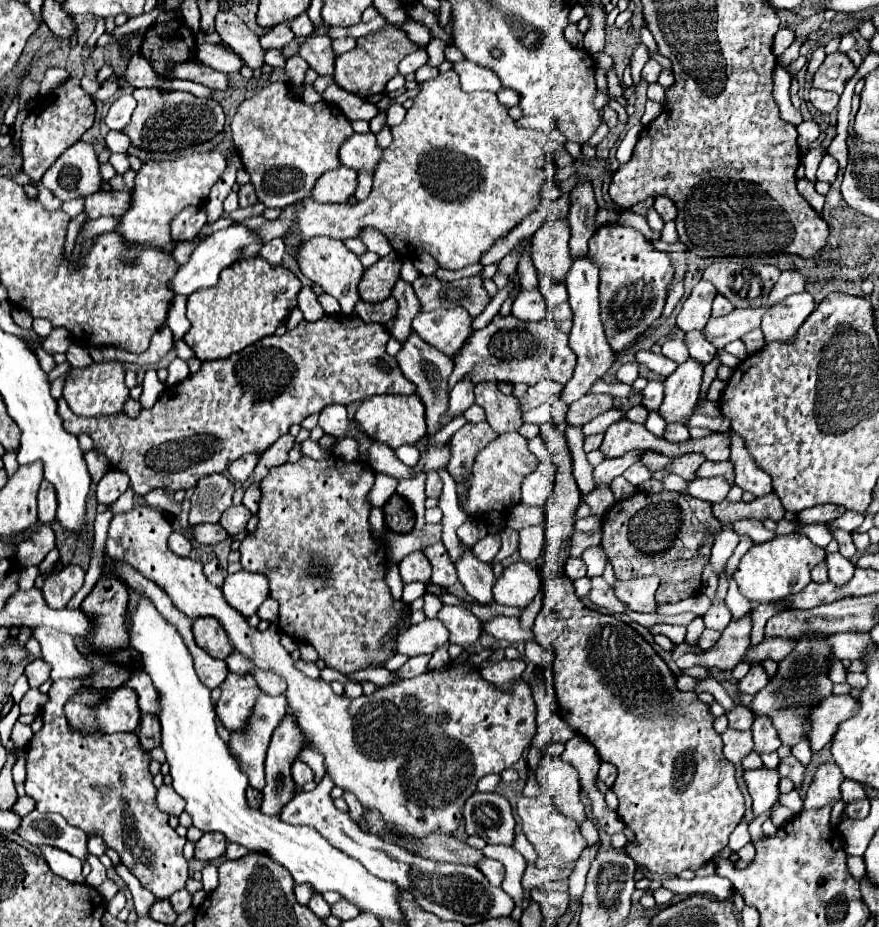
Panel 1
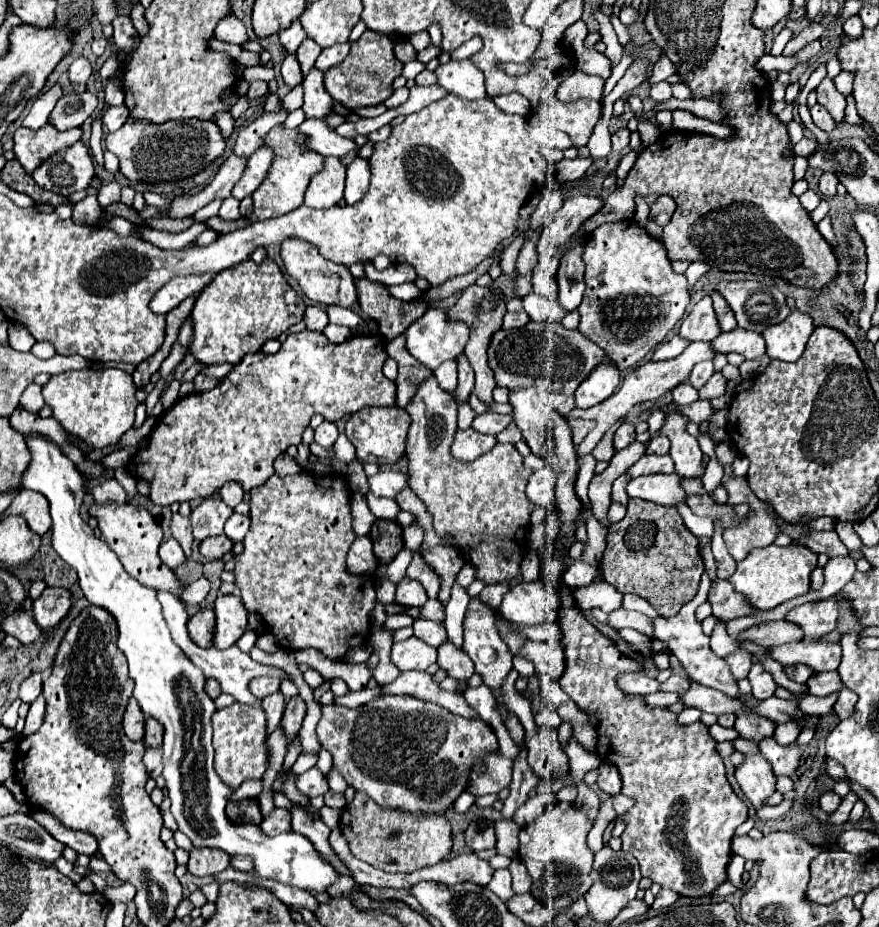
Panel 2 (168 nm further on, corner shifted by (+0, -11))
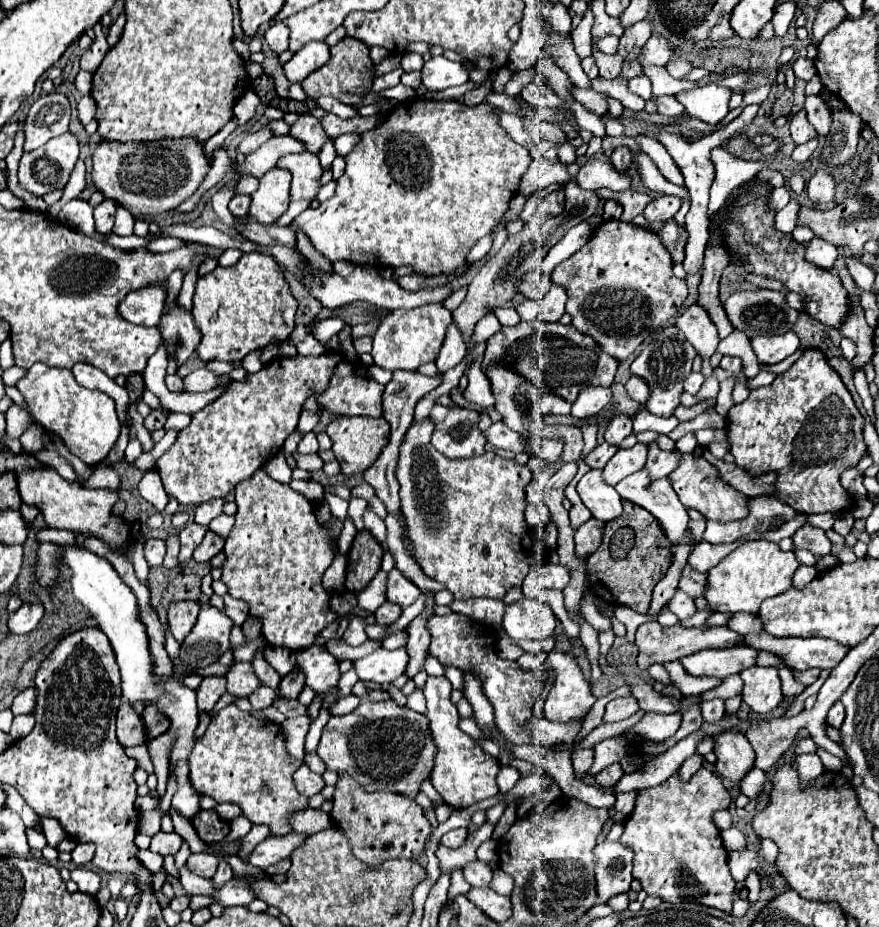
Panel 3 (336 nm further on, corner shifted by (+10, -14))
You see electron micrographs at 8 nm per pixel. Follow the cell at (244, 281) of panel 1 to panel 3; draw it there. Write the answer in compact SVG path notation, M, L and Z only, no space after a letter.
M261 252L243 254L235 266L217 266L197 280L191 314L201 332L201 342L195 352L205 362L239 362L251 350L287 340L295 326L295 310L297 302L277 262Z

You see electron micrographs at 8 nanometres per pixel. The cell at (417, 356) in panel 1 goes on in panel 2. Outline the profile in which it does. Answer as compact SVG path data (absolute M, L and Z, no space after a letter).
M435 377L427 379L419 387L411 405L407 407L407 413L411 415L411 427L407 435L407 447L405 447L405 457L409 461L409 467L407 467L409 489L423 501L427 513L431 513L435 533L439 533L441 539L455 539L455 549L461 551L461 555L465 557L465 563L475 569L475 579L483 581L485 585L519 577L521 561L525 553L529 551L529 545L527 545L529 515L535 509L531 507L531 501L525 495L525 485L527 485L529 473L533 471L525 467L523 457L517 453L515 445L497 443L491 451L471 463L463 463L455 459L449 447L453 441L453 433L457 429L457 405L453 397L437 385Z

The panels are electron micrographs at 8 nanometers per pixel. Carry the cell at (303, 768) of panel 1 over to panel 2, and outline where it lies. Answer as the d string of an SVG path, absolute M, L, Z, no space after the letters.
M311 767L309 771L297 777L297 789L307 797L317 797L317 795L325 795L329 791L329 785L323 773L317 767Z

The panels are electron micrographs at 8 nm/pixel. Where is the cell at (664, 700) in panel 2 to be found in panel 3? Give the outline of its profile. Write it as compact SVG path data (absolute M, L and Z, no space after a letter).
M625 696L625 698L613 698L607 708L605 708L605 716L603 722L619 722L625 720L629 716L633 716L639 710L639 702L633 696Z

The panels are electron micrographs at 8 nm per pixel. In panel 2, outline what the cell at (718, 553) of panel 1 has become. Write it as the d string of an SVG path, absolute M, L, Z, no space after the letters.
M686 503L676 505L683 518L685 526L697 537L712 537L714 533L713 521L706 517L697 517L692 514Z

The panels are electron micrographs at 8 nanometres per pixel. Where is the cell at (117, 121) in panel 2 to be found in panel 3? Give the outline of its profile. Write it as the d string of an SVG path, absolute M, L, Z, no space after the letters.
M85 94L85 96L79 100L77 110L79 110L79 120L81 120L83 124L89 124L89 122L95 118L95 114L97 114L97 104L93 102L91 94Z

